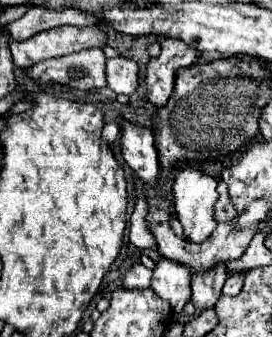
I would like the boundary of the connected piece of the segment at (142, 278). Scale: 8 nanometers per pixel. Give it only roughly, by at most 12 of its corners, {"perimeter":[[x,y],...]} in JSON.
{"perimeter":[[132,264],[124,274],[126,288],[148,288],[152,270]]}

